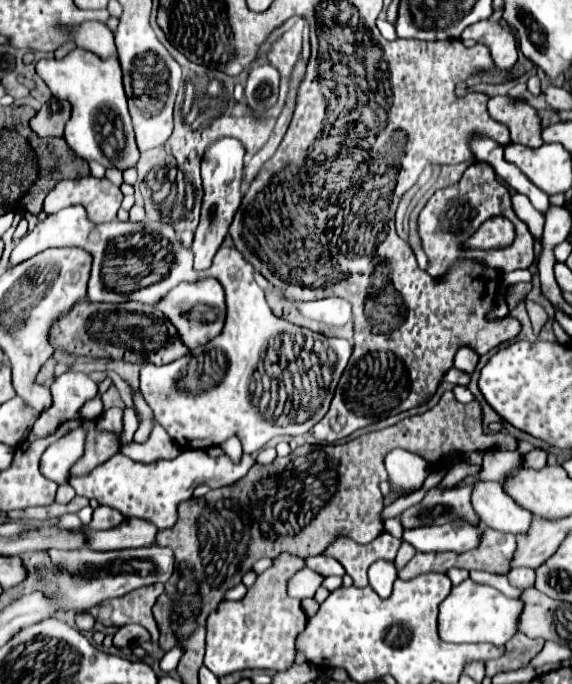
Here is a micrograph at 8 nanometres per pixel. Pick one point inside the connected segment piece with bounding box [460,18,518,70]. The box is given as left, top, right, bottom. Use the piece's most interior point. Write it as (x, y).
(498, 36)

